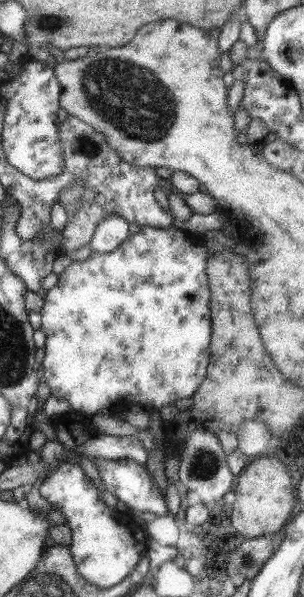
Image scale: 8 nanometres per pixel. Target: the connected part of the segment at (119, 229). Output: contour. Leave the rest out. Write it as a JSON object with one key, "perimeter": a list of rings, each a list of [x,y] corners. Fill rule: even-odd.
{"perimeter":[[[109,216],[99,225],[95,226],[94,235],[89,242],[88,247],[91,252],[109,253],[117,246],[122,245],[126,241],[129,229],[127,228],[127,220],[121,216]]]}

